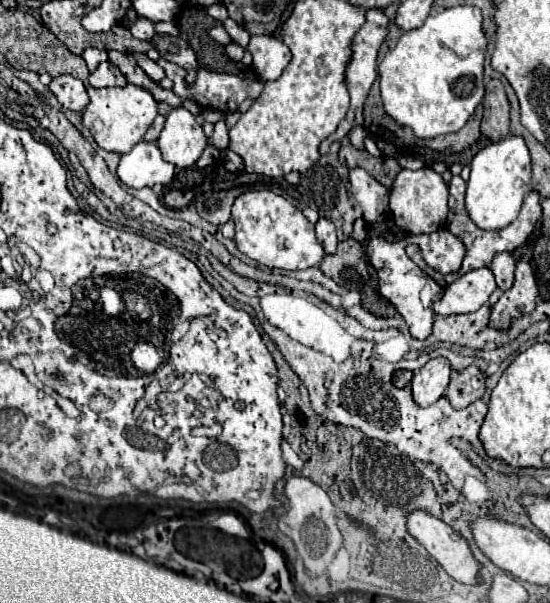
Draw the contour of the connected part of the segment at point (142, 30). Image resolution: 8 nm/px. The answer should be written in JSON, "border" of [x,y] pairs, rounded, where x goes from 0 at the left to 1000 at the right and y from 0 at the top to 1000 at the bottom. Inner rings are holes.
{"border":[[[253,28],[242,41],[238,41],[238,55],[249,61],[249,65],[264,65],[264,68],[275,68],[275,61],[282,58],[282,38],[264,32],[264,28]]]}

